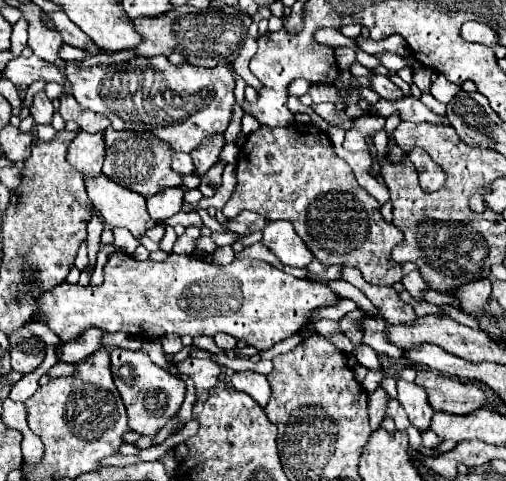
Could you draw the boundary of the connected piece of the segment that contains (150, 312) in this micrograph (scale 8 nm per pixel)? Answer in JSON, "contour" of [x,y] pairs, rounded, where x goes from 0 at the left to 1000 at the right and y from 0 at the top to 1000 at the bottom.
{"contour":[[[223,524],[204,553],[204,574],[208,582],[196,595],[121,586],[109,599],[77,611],[69,620],[73,644],[65,661],[93,674],[121,703],[121,711],[148,707],[148,699],[160,699],[176,678],[192,678],[208,690],[251,690],[263,699],[279,694],[275,703],[314,703],[322,694],[425,699],[429,690],[445,690],[468,707],[484,707],[508,728],[532,728],[547,711],[587,694],[607,674],[619,640],[662,632],[670,624],[650,595],[583,578],[516,541],[460,541],[449,553],[429,553],[381,532],[334,528],[326,545],[275,545],[243,524]]]}

